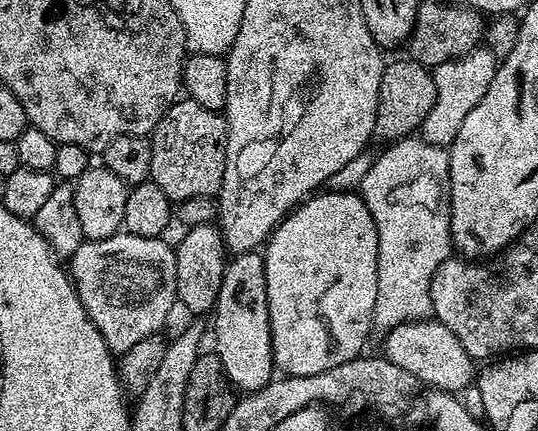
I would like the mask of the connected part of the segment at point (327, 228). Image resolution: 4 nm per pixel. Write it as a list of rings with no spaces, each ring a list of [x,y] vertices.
[[[319,191],[307,198],[298,207],[291,210],[279,222],[274,233],[265,245],[265,264],[267,266],[267,302],[269,303],[269,323],[271,324],[271,350],[275,360],[274,368],[288,377],[304,377],[317,375],[330,369],[332,365],[340,365],[360,356],[364,352],[363,344],[373,330],[375,320],[375,304],[377,303],[377,227],[373,223],[373,215],[369,215],[369,207],[365,207],[363,198],[358,192],[332,193]]]

